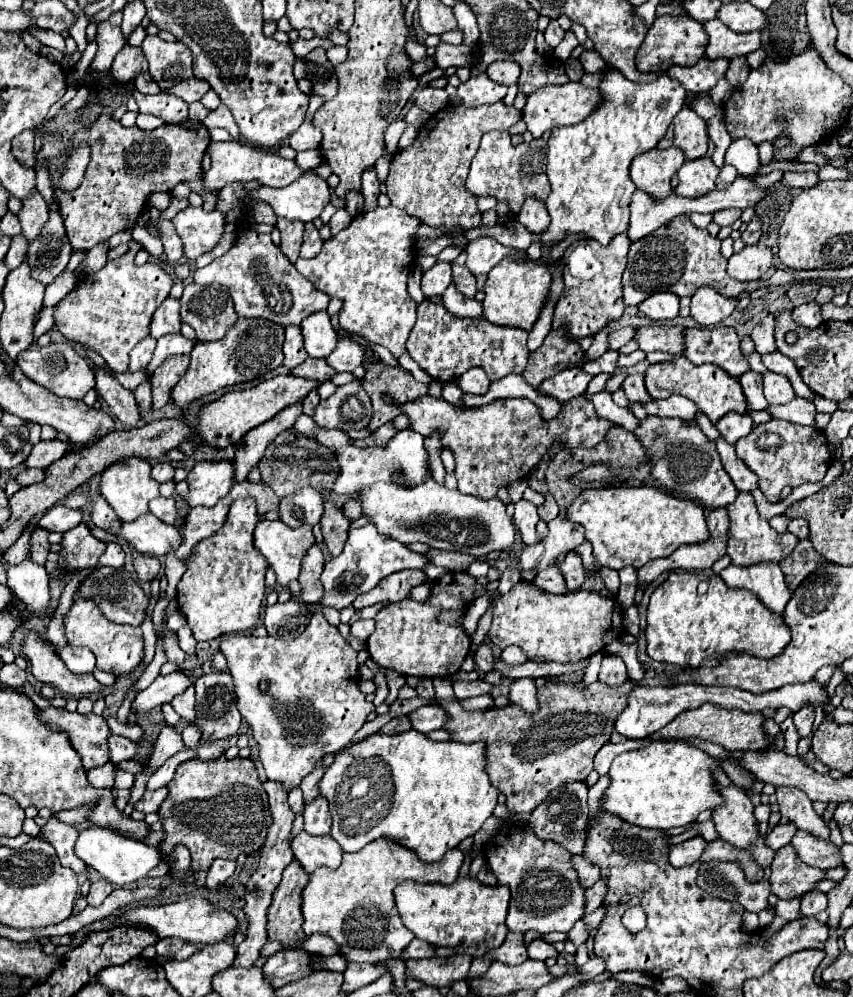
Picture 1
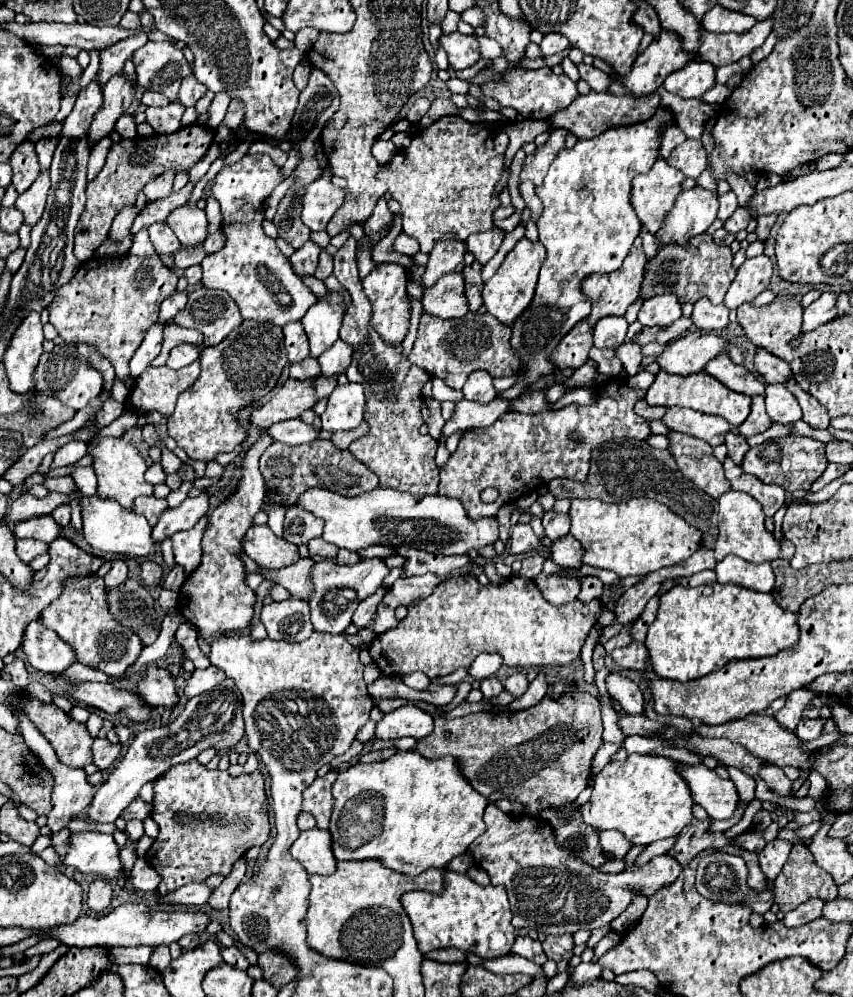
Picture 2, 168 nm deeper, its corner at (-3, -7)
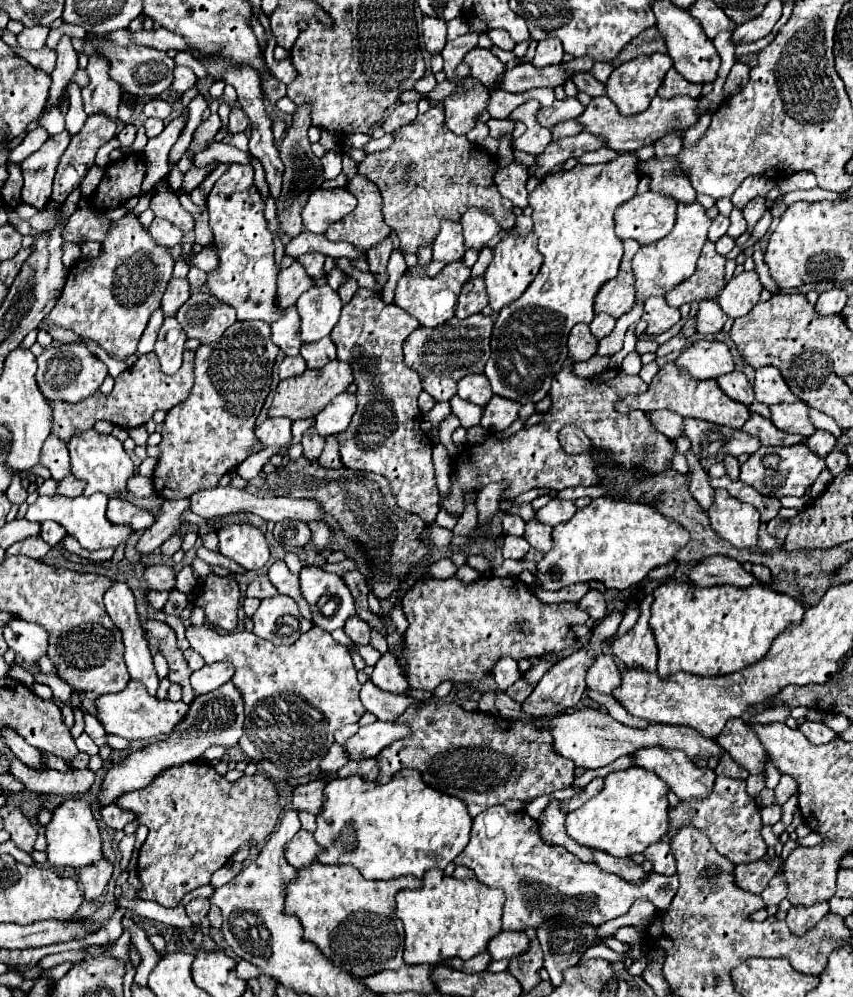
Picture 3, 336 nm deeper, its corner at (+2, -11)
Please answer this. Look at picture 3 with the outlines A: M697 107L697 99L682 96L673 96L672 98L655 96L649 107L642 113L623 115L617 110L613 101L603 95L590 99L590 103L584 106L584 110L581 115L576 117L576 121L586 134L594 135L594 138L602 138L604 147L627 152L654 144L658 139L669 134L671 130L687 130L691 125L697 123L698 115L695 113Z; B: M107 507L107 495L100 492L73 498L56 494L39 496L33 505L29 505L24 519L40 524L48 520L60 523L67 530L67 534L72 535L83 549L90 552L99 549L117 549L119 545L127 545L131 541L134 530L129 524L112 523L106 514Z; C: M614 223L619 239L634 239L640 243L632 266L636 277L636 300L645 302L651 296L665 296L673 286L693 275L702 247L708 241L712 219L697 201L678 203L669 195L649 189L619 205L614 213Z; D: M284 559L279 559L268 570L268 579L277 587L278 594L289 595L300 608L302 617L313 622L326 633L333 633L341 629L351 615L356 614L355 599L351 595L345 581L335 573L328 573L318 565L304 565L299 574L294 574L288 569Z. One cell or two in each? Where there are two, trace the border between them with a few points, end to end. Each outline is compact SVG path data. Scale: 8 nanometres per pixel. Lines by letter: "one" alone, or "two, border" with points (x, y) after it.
A: one
B: one
C: two, border (678, 203), (674, 223), (670, 231), (659, 240), (640, 246)
D: two, border (297, 574), (300, 594), (310, 608), (313, 621)

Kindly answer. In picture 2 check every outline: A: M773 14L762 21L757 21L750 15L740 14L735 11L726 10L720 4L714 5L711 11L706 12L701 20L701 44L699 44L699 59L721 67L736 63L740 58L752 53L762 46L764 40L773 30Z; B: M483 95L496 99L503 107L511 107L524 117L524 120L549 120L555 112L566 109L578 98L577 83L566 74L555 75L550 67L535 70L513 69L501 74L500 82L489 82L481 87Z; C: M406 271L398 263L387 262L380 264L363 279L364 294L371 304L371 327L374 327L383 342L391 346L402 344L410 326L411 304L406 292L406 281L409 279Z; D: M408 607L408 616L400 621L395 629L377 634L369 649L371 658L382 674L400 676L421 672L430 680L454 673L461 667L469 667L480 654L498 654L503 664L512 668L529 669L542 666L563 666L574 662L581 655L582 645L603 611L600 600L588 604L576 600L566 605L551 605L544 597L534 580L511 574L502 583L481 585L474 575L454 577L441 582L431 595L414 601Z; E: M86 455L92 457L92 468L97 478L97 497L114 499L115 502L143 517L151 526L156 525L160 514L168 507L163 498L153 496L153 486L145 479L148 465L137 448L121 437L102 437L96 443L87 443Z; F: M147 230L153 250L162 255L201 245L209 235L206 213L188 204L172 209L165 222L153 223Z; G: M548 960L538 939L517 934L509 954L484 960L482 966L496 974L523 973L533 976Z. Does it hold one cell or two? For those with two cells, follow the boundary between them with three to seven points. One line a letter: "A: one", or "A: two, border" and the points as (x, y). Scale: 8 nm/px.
A: two, border (757, 22), (746, 32), (741, 33), (710, 32), (702, 28)
B: one
C: one
D: one
E: two, border (152, 496), (138, 496), (132, 502), (131, 509)
F: two, border (165, 222), (175, 235), (181, 247)
G: two, border (509, 954), (519, 954), (540, 966)

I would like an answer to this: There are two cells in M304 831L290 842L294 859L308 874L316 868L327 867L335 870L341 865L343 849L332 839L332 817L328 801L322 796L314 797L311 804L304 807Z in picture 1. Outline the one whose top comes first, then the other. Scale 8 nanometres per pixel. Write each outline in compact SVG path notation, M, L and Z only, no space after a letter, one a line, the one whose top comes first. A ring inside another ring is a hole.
M322 796L314 797L311 804L304 807L304 831L312 836L328 836L331 834L332 817L328 801Z
M307 831L297 834L289 845L294 859L299 861L308 874L322 866L330 870L337 869L344 854L339 843L332 839L331 835L312 836Z

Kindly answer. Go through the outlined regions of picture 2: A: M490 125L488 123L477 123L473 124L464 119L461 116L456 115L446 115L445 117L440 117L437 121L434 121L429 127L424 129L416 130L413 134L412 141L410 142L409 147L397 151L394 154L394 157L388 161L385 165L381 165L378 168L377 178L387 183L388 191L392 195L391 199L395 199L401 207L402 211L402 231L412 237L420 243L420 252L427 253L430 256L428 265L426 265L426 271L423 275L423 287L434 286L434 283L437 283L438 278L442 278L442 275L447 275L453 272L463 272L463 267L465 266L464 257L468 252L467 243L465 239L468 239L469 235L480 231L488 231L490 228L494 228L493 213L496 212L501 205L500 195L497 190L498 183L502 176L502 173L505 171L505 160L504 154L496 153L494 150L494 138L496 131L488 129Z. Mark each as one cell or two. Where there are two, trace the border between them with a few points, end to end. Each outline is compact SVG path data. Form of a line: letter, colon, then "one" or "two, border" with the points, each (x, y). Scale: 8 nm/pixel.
A: two, border (464, 240), (452, 233), (446, 233), (429, 253)

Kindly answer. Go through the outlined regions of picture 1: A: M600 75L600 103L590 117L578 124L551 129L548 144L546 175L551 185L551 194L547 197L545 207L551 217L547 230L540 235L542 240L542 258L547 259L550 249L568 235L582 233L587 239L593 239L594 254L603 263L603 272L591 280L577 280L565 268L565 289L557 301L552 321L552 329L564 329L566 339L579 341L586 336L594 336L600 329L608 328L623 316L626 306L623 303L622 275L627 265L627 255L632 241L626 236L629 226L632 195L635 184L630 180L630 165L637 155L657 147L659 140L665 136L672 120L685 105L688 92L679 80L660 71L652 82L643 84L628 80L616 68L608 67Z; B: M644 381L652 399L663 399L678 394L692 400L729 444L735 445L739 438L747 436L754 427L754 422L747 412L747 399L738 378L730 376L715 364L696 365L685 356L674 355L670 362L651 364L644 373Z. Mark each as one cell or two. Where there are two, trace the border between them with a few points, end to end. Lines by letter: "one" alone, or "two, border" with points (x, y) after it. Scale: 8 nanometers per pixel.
A: two, border (625, 233), (620, 232), (616, 234), (605, 244), (593, 239)
B: two, border (746, 412), (729, 411), (713, 424)

